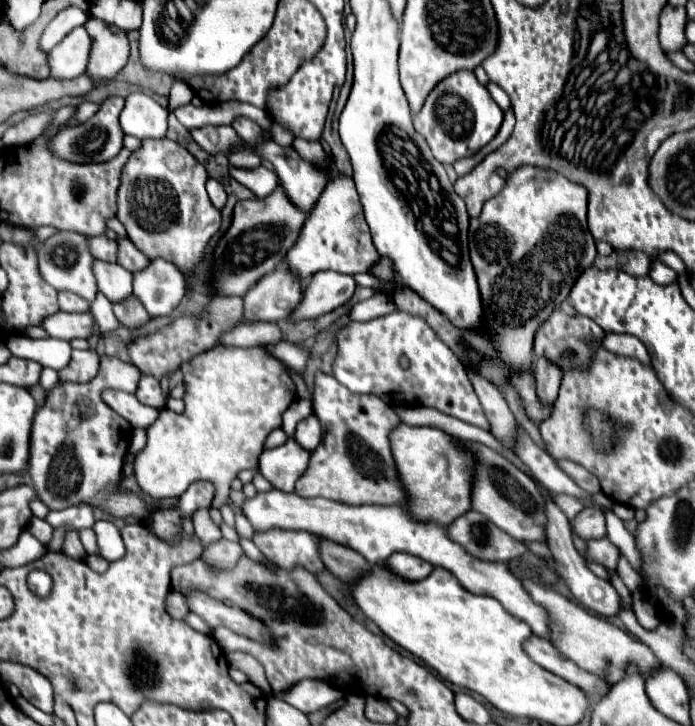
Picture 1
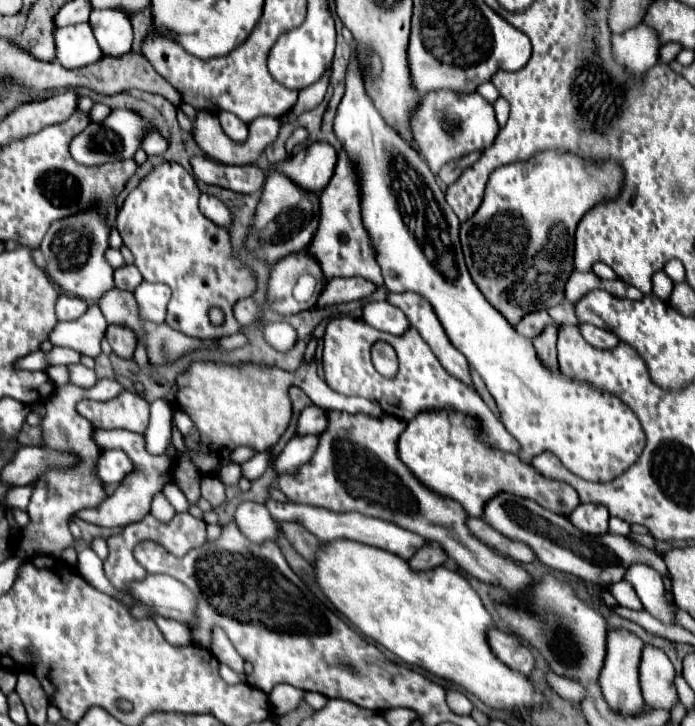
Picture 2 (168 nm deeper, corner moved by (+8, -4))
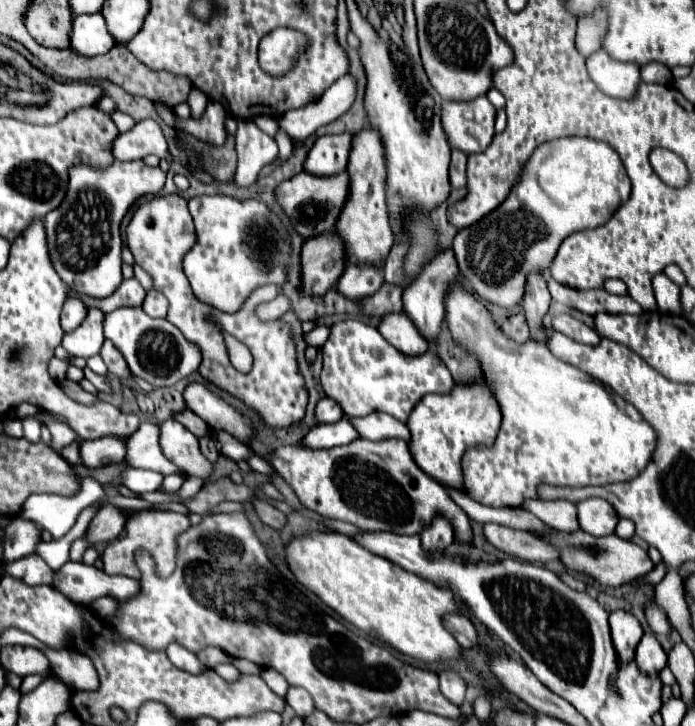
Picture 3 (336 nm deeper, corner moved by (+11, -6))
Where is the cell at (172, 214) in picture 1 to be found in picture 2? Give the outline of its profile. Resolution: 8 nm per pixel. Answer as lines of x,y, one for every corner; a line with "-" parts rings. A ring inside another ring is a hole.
163,162
129,192
117,214
115,228
123,244
131,250
143,278
147,282
163,282
173,290
167,308
167,324
191,338
205,340
241,330
231,308
237,300
251,296
255,276
239,264
231,250
227,230
211,224
211,220
199,212
199,196
197,180
181,164
-
211,308
223,310
223,324
211,324

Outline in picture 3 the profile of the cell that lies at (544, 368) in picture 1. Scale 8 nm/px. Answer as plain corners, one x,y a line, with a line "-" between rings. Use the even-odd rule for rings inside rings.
528,274
528,282
526,282
524,298
522,298
522,308
524,308
528,324
530,324
532,340
538,340
538,342
544,340
542,318
548,312
548,304
550,304
550,294
546,288
544,274

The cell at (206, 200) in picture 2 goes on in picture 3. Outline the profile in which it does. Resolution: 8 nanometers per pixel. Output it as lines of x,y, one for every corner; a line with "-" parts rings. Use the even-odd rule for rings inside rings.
196,196
188,202
190,214
196,224
196,244
182,260
182,270
192,286
194,296
222,312
238,312
246,298
256,290
256,286
264,284
276,284
282,286
288,280
288,266
290,266
290,234
288,224
274,214
268,204
264,204
258,198
238,200
232,196

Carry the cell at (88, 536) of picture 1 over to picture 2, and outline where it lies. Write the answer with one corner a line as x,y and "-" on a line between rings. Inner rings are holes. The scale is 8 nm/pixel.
101,378
91,388
79,388
75,384
65,384
53,390
49,400
45,402
45,418
41,422
41,436
43,446
51,448
55,452
67,452
77,458
75,466
71,468
51,468
43,476
35,480
31,502
27,508
27,514
31,522
23,528
21,546
29,556
35,554
47,554
53,558
59,558
65,548
75,548
75,538
69,532
67,524
73,512
85,510
85,508
97,508
101,502
107,500
105,484
95,474
97,460
101,456
99,446
95,444
95,428
91,428
91,422
85,416
79,416
75,412
75,404
83,398
93,400
109,400
119,396
119,392
125,392
125,386
119,384
115,378

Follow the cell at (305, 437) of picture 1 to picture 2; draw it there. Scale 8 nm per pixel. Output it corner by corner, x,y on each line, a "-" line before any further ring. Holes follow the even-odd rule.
307,406
297,422
297,436
321,434
327,428
327,410
319,406

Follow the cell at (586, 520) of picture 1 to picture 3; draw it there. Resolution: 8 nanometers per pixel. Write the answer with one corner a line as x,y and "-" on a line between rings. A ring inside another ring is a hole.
586,498
576,504
580,528
592,536
608,536
616,530
620,516
614,506
600,498

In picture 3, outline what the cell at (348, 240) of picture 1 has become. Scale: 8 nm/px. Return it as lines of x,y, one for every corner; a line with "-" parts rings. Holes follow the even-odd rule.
364,128
352,140
352,152
348,162
350,176
350,196
336,224
338,236
344,240
348,250
348,264
356,262
378,262
388,256
388,248
394,244
394,234
388,224
388,208
386,208
386,158
384,158
384,142
380,132
374,128

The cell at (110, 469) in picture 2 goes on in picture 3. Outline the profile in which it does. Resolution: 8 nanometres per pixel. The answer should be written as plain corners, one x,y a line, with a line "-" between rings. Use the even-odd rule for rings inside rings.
126,468
122,472
124,476
124,486
130,488
136,494
142,492
154,492
156,486
162,484
162,474
154,472
154,470
136,470
136,468

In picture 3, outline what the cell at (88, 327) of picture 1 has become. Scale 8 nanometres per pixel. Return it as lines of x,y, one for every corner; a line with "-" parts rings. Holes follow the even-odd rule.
90,308
86,320
76,330
64,334
62,346
72,356
80,356
80,358
96,356
104,344
102,322
104,322
104,312
100,308

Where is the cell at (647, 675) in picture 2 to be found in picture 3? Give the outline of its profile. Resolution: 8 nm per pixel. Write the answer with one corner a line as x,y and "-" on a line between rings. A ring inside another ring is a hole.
646,632
642,636
640,644
636,646
634,658
636,658
638,668
648,674
658,674
658,670
662,670
666,666
666,652
662,650
656,636
650,632

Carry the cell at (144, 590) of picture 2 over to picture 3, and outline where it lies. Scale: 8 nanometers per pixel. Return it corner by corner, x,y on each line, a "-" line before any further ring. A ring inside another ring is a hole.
66,562
54,574
54,588
72,602
90,606
100,596
128,600
140,590
140,582
126,576
108,576
106,572
82,562

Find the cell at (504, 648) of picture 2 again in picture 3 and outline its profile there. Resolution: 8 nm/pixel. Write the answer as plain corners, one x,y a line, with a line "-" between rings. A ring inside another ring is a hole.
452,612
452,614
444,614
442,622
452,632
452,636
458,640
458,644
462,648
470,648
470,646
476,644
476,638
478,638
476,636
476,628
466,616

